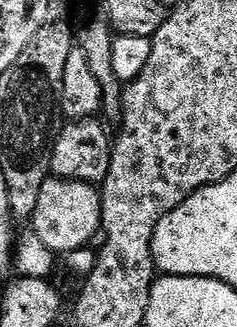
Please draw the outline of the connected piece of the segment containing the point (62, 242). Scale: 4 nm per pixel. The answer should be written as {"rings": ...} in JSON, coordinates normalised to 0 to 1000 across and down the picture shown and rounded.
{"rings":[[[211,541],[165,587],[131,694],[198,761],[270,774],[371,758],[426,706],[426,587],[397,563]]]}

